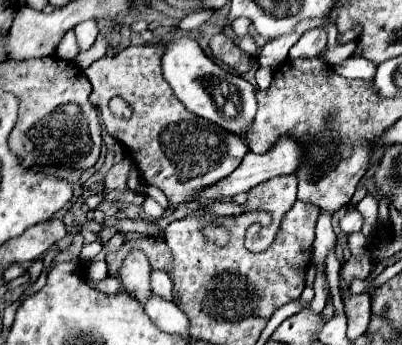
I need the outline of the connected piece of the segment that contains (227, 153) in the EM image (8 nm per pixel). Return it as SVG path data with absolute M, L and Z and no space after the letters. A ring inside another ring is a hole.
M127 47L115 57L103 57L85 69L93 85L89 101L99 109L105 131L125 145L141 179L161 189L171 207L193 201L201 191L231 175L249 153L241 135L229 133L219 125L189 113L173 95L173 89L161 75L161 47ZM111 97L123 97L133 109L131 119L119 119L109 111Z

